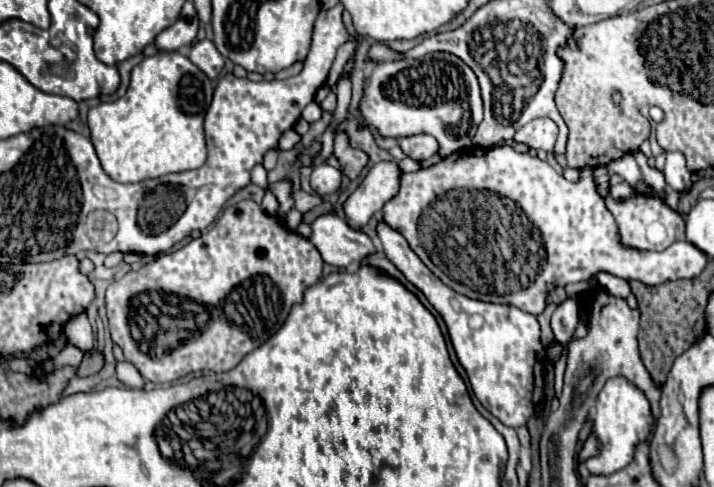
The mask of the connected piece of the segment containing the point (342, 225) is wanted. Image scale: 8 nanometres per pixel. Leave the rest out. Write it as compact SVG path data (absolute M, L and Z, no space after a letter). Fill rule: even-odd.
M334 213L320 215L310 227L312 227L310 241L320 251L324 263L328 263L328 265L346 269L352 261L362 261L368 253L376 251L376 247L372 245L372 241L370 241L368 235L364 235L362 231L354 231L352 227L346 227L346 221L340 219L338 215L334 215Z

